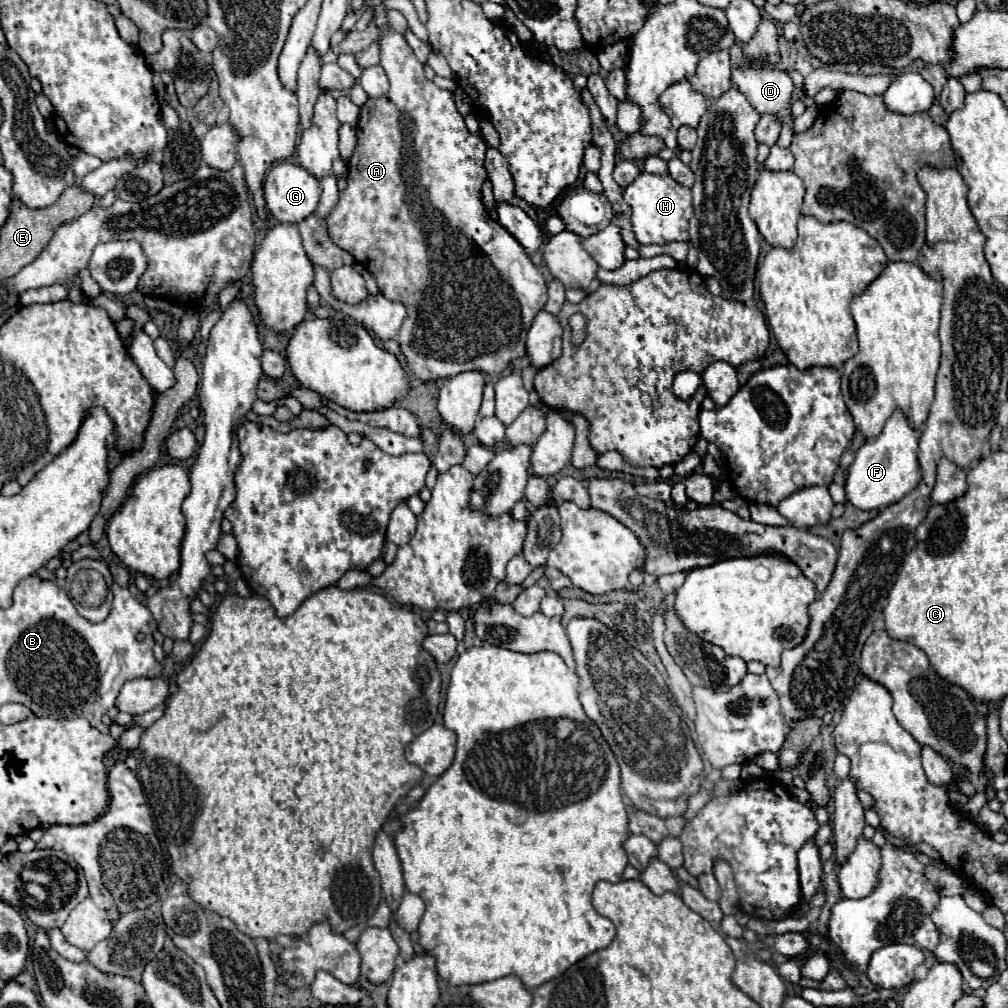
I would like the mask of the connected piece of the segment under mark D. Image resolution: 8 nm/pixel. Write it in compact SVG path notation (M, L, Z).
M759 65L739 67L733 69L733 81L759 115L769 113L779 123L793 121L791 97L795 87L785 71L761 69Z

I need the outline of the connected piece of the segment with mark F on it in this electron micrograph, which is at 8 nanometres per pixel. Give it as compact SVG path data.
M895 411L887 419L879 437L867 441L855 453L855 461L849 465L847 479L845 479L847 501L857 509L871 511L871 509L897 503L911 489L915 489L915 485L921 481L921 469L917 463L917 441L919 441L919 431L909 427L901 411Z

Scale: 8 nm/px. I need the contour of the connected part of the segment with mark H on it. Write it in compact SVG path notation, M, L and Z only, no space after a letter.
M641 173L623 193L623 199L631 207L631 225L639 245L665 245L673 241L689 241L689 219L693 217L691 189L677 183L669 173L651 175Z

